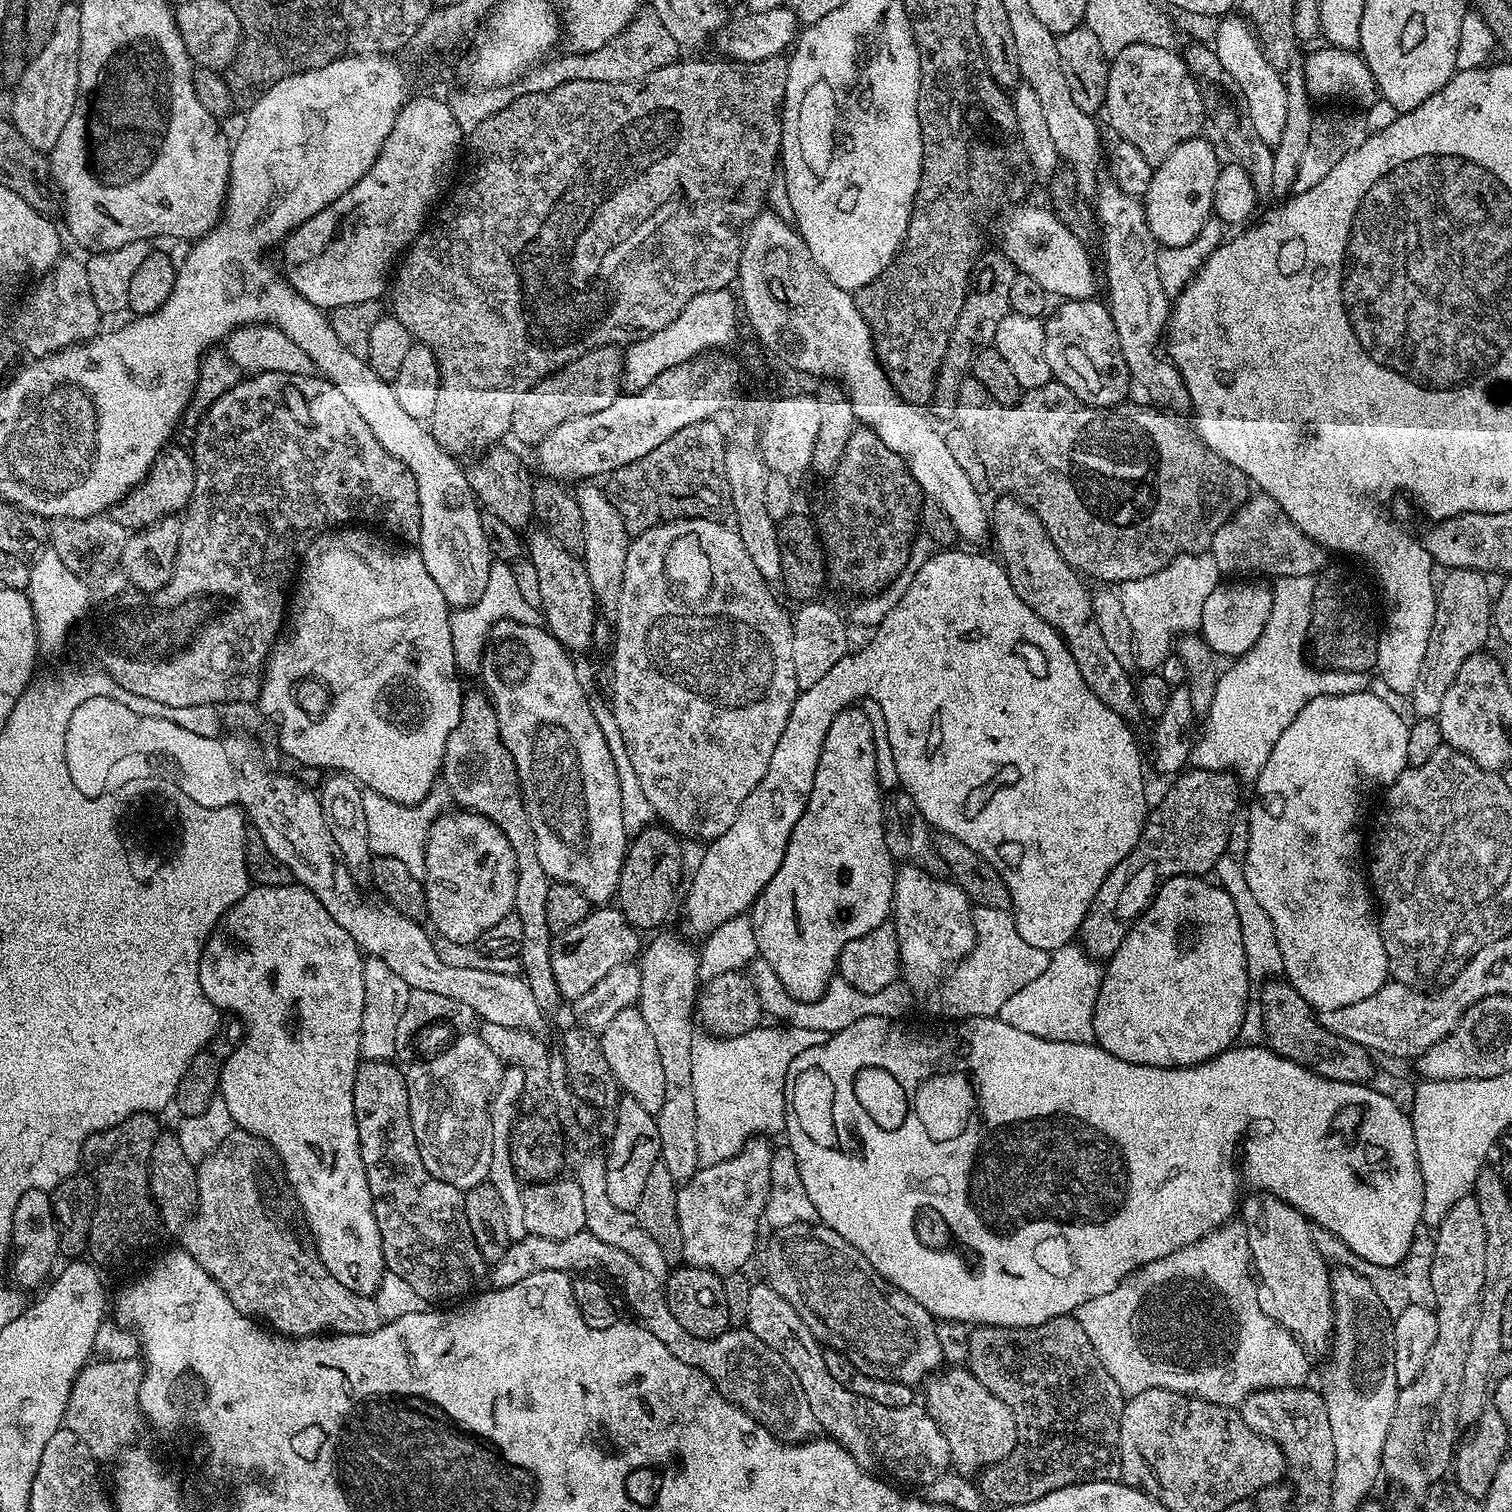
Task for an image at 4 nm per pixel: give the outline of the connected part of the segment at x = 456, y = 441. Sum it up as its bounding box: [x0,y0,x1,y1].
[390,56,788,458]

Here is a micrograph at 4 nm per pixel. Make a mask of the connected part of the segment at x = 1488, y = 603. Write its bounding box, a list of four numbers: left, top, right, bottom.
[1412,568,1494,718]

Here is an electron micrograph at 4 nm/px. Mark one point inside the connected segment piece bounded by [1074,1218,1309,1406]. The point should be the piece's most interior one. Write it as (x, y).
(1190, 1322)

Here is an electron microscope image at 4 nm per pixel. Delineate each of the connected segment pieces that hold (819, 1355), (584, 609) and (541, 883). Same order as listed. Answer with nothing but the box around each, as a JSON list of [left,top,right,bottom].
[[746,1282,952,1486],[526,530,598,654],[442,691,562,1010]]

